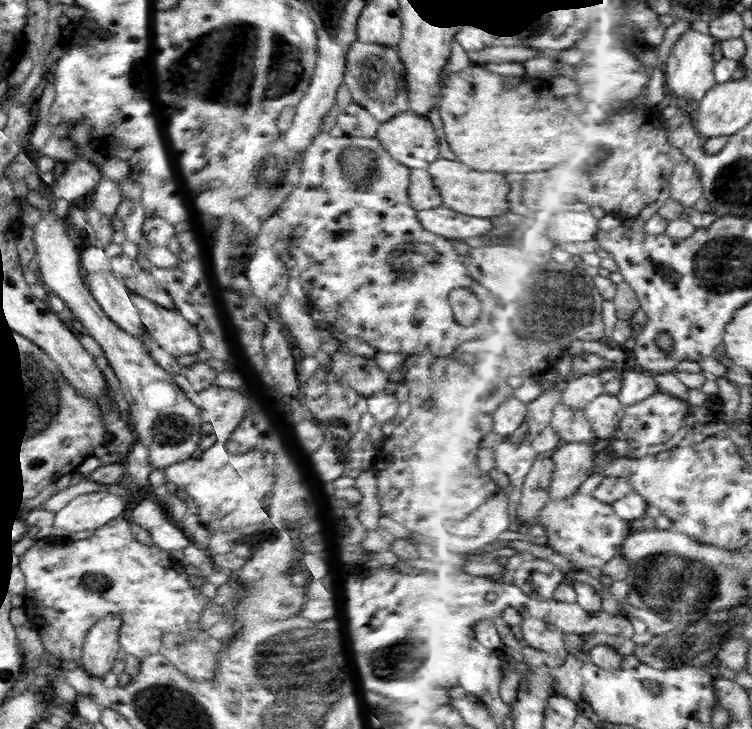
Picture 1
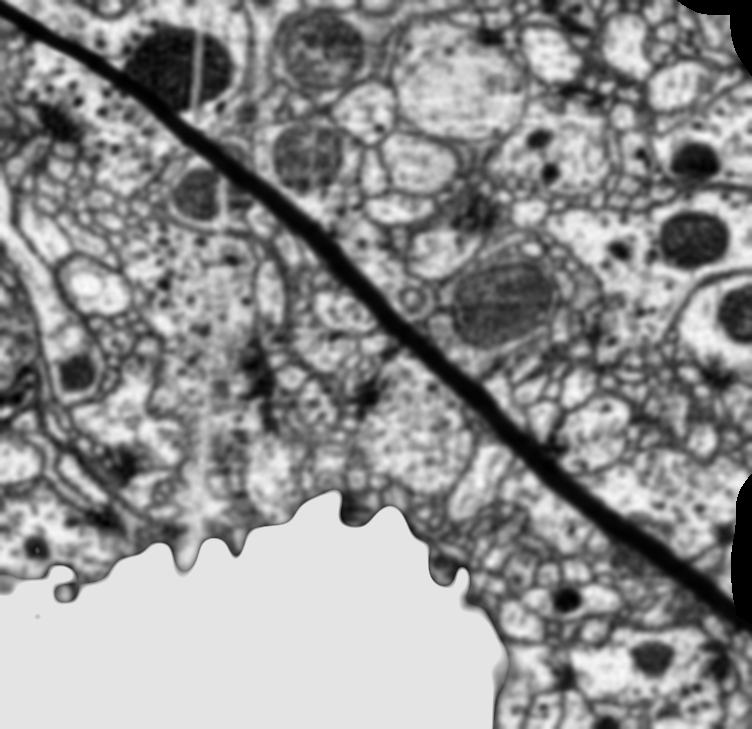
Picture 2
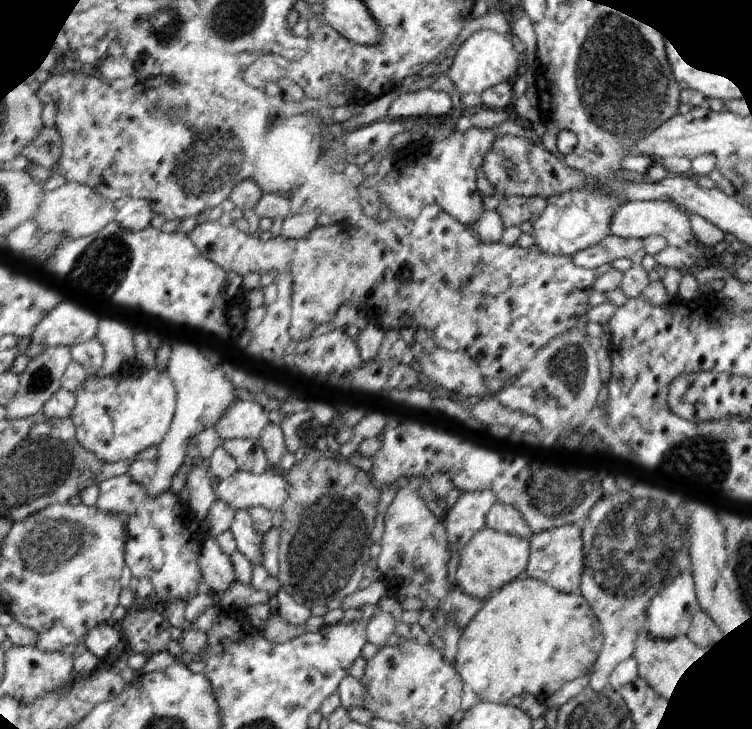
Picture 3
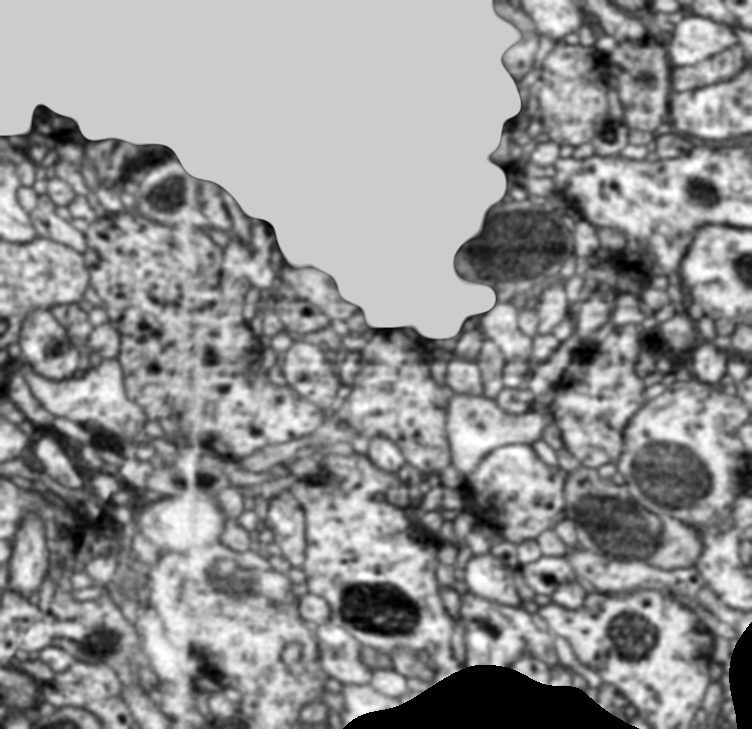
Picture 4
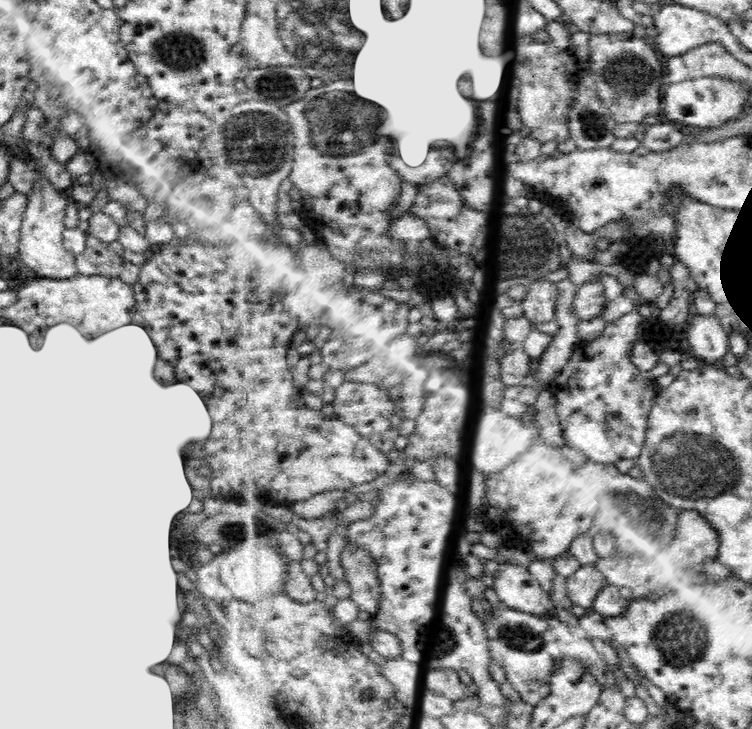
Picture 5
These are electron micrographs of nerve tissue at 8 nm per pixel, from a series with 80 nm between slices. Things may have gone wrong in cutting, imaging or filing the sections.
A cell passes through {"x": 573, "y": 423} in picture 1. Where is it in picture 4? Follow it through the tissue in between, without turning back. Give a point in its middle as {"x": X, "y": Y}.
{"x": 501, "y": 324}

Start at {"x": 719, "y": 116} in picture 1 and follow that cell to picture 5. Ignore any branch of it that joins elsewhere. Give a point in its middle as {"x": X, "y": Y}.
{"x": 682, "y": 30}

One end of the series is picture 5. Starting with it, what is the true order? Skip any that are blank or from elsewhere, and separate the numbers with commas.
5, 4, 3, 2, 1

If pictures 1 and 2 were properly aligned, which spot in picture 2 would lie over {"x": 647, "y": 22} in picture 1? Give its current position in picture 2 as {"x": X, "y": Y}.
{"x": 583, "y": 6}

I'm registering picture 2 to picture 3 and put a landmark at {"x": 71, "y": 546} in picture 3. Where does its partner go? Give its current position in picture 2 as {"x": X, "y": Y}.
{"x": 640, "y": 517}

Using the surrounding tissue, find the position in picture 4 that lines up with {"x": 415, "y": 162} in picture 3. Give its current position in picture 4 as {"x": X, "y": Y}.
{"x": 106, "y": 436}

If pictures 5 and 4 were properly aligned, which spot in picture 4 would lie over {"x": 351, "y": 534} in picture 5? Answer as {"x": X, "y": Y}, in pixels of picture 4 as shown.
{"x": 286, "y": 493}

